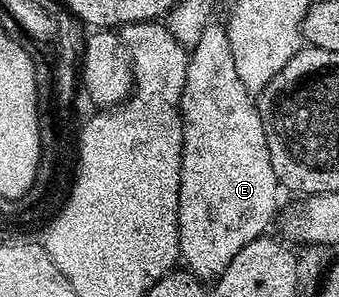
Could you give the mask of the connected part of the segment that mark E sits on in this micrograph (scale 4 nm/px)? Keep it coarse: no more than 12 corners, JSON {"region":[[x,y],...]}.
{"region":[[224,22],[190,50],[180,258],[211,281],[281,194]]}

